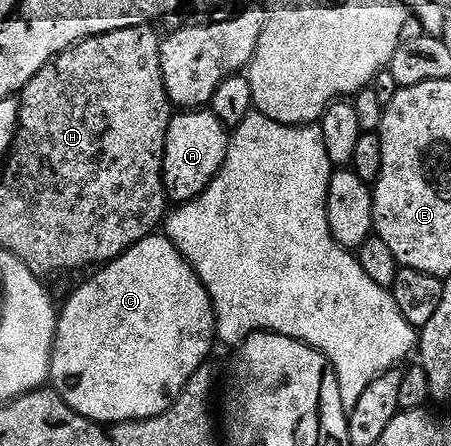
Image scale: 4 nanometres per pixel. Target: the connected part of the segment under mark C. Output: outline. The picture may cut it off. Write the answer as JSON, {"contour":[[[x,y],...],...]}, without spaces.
{"contour":[[[154,234],[143,238],[135,246],[127,249],[124,254],[118,256],[116,260],[110,260],[108,264],[100,270],[94,271],[93,274],[94,276],[86,284],[79,285],[70,294],[69,301],[65,305],[60,305],[57,317],[57,333],[53,339],[53,357],[49,367],[51,387],[63,398],[63,402],[67,402],[67,406],[71,406],[71,410],[75,410],[81,416],[86,416],[88,420],[94,420],[95,423],[102,426],[122,424],[128,420],[150,420],[156,416],[161,416],[176,402],[179,394],[183,394],[191,374],[195,374],[195,370],[202,368],[208,361],[205,359],[208,358],[213,344],[215,345],[217,319],[211,298],[207,294],[203,282],[195,274],[193,267],[185,261],[181,251],[164,234]]]}

